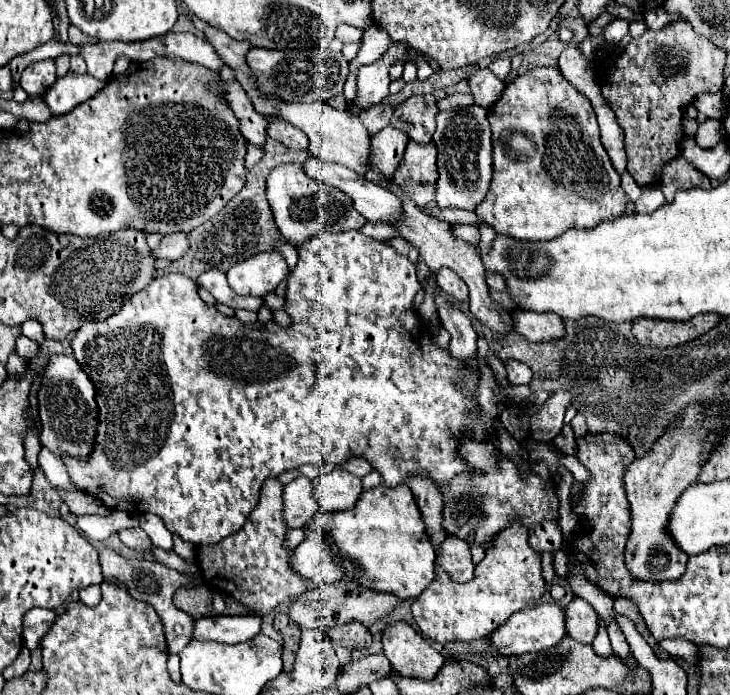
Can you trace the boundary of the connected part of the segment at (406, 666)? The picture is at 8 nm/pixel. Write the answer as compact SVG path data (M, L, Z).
M403 621L387 625L381 633L381 643L383 655L391 661L393 669L407 677L431 679L445 663L443 655Z

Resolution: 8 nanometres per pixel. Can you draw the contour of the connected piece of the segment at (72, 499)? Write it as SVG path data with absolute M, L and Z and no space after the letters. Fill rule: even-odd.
M57 489L63 495L63 501L69 505L69 509L75 515L85 515L85 513L95 513L95 515L111 515L113 509L109 509L107 505L103 505L99 499L95 499L89 493L83 491L63 491Z

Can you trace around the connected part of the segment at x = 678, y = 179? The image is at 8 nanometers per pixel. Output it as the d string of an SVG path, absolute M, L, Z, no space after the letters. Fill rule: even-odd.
M679 155L679 157L671 159L671 163L665 163L663 173L661 173L661 191L667 199L667 203L673 201L677 191L697 189L697 187L711 189L711 181L699 169L691 167L691 163L687 163L687 159L683 159Z

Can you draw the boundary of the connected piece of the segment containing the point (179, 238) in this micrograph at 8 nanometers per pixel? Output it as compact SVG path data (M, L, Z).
M183 233L165 235L161 245L157 249L153 249L153 255L157 259L171 259L171 261L175 261L175 259L179 259L179 257L183 257L187 253L187 247L189 247L187 235L183 235Z

